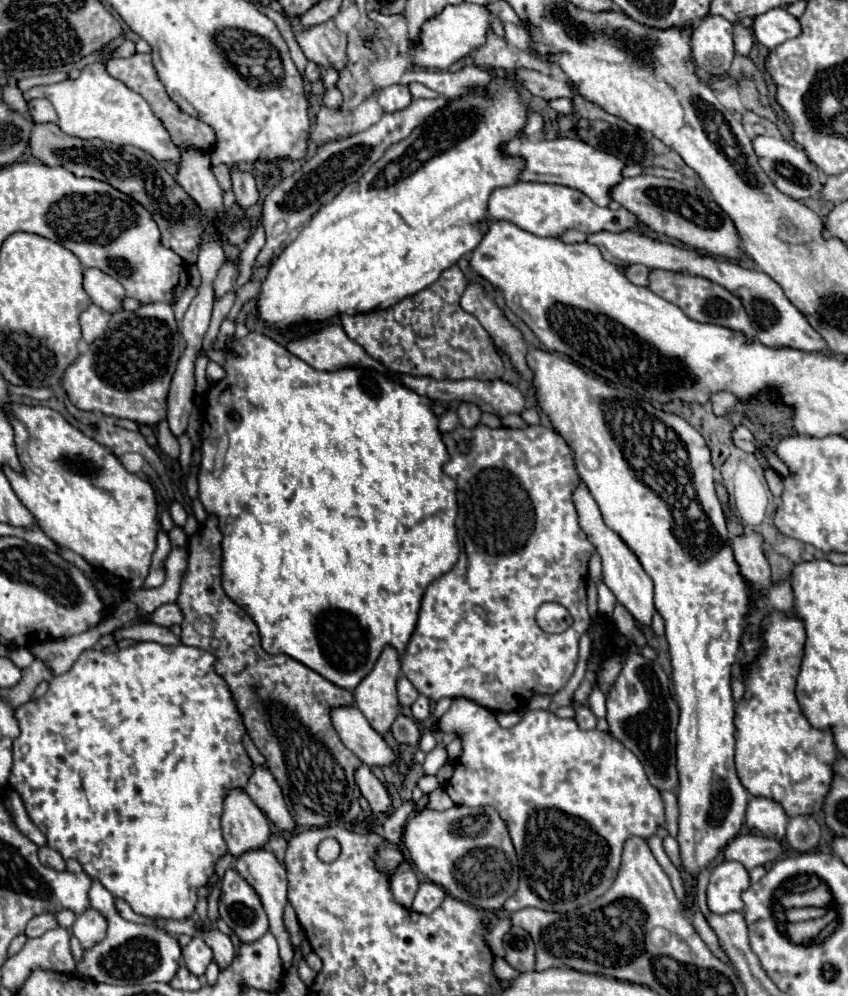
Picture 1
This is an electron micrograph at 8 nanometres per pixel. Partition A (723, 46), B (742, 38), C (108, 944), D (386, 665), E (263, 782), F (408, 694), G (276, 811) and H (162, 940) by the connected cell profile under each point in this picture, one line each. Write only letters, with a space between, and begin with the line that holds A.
A
B
C H
D
E G
F

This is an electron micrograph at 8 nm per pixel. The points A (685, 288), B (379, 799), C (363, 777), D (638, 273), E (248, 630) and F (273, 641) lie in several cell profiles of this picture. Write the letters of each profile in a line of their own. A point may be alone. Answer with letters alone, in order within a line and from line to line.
A
B C
D
E
F

